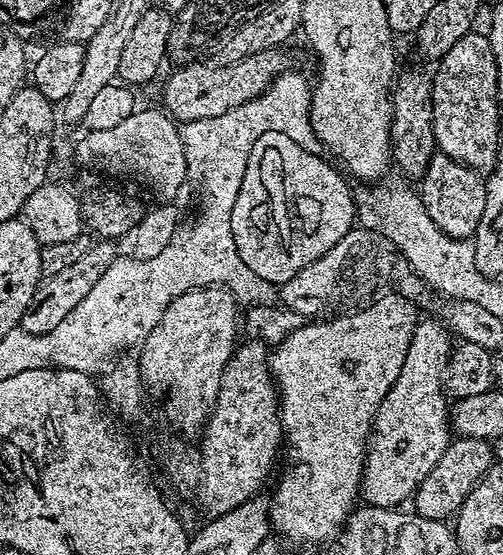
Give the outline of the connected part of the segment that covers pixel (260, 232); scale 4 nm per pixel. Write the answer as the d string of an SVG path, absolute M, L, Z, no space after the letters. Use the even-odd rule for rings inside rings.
M265 132L249 152L245 172L239 179L239 191L231 208L231 232L241 260L245 260L248 268L257 272L261 280L276 284L287 281L327 252L356 225L357 207L353 190L347 187L348 179L326 157L318 158L317 155L315 150L293 144L285 132Z

